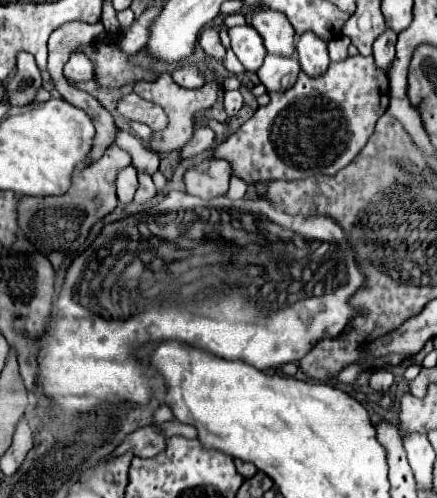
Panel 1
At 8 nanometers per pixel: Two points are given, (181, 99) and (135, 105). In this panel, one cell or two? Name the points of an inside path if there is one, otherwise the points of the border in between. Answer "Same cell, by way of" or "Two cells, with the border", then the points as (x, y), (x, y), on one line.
Two cells, with the border (132, 93), (138, 94), (145, 100), (158, 103), (165, 111), (168, 121), (167, 127), (164, 130), (152, 131)

